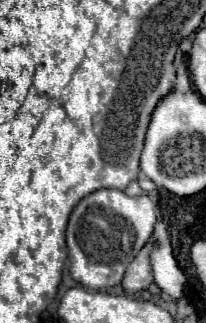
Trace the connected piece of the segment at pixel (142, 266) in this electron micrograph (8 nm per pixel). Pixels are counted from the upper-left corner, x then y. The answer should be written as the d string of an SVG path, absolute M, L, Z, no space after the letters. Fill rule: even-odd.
M146 244L138 256L130 262L130 266L126 268L126 274L122 278L122 288L124 292L128 294L134 294L134 292L140 292L140 290L146 290L154 278L152 278L152 270L150 270L150 260L148 260L148 254L154 246L152 244Z

